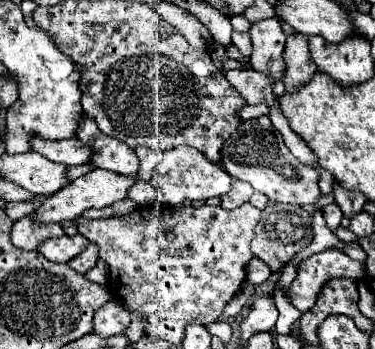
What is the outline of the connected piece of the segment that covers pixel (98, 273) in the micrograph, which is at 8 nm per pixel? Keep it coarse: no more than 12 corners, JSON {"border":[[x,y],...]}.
{"border":[[99,260],[87,276],[91,282],[107,286],[109,266]]}

